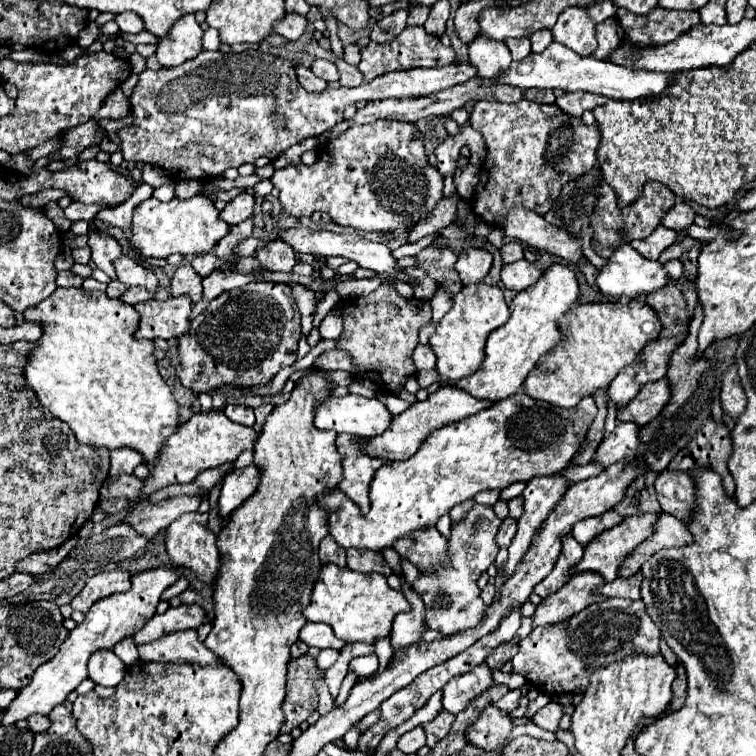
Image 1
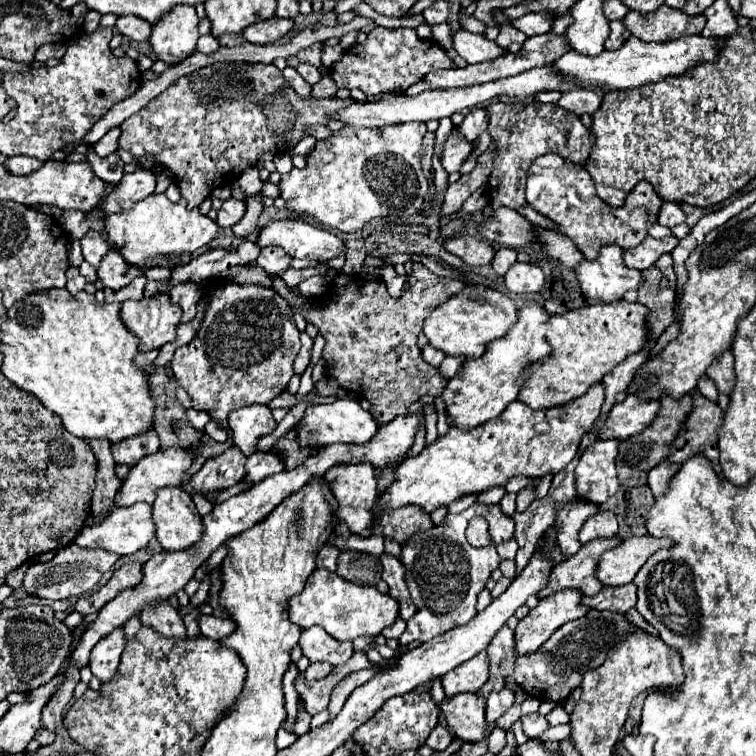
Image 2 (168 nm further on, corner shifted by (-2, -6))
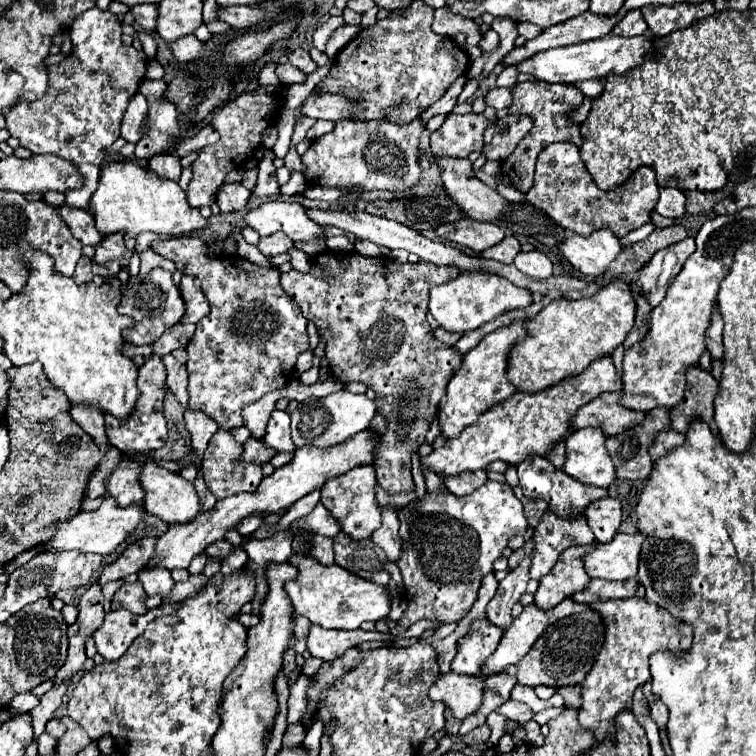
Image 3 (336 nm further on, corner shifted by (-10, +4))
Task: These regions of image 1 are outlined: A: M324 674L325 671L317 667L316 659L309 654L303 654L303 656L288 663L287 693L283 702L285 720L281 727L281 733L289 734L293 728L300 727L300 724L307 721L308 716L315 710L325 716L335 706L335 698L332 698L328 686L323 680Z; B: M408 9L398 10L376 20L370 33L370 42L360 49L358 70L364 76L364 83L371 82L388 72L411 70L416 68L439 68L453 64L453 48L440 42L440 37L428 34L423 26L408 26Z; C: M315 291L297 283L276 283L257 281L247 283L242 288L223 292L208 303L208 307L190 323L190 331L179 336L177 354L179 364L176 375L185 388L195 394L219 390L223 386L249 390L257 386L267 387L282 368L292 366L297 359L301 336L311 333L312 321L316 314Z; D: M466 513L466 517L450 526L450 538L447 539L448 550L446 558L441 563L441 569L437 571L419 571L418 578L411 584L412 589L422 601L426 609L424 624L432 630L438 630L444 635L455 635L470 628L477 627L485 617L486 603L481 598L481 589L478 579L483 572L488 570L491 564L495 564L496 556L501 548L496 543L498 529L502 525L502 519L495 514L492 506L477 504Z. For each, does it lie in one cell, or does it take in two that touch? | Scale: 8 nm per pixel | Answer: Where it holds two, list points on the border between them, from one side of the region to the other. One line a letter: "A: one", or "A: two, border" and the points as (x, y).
A: two, border (322, 679), (316, 678), (312, 682), (317, 692), (317, 709)
B: two, border (407, 25), (393, 38), (385, 42), (370, 39)
C: two, border (289, 283), (300, 316), (301, 335)
D: one

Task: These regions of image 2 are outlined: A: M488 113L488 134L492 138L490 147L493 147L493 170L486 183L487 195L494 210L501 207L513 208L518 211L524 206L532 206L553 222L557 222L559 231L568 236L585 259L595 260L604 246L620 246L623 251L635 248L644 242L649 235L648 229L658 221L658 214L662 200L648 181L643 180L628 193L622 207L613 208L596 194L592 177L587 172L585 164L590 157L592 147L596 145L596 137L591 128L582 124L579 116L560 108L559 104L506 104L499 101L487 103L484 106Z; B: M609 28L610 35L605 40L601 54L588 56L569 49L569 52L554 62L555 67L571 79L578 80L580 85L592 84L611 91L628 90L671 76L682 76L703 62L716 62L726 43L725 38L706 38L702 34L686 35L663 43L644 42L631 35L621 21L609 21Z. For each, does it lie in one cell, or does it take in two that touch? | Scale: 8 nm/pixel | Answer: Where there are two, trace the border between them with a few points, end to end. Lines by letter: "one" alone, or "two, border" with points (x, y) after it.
A: two, border (584, 167), (572, 164), (557, 153), (540, 155), (526, 173), (524, 194), (528, 204)
B: two, border (631, 35), (617, 48), (604, 49)

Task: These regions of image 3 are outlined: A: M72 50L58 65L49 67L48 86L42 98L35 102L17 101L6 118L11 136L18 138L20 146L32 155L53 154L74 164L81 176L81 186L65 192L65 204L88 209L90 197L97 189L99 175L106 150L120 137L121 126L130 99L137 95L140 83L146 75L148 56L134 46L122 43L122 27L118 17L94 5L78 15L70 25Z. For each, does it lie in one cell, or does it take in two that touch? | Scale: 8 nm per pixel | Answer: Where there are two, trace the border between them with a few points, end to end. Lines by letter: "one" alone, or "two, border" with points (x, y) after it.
A: one

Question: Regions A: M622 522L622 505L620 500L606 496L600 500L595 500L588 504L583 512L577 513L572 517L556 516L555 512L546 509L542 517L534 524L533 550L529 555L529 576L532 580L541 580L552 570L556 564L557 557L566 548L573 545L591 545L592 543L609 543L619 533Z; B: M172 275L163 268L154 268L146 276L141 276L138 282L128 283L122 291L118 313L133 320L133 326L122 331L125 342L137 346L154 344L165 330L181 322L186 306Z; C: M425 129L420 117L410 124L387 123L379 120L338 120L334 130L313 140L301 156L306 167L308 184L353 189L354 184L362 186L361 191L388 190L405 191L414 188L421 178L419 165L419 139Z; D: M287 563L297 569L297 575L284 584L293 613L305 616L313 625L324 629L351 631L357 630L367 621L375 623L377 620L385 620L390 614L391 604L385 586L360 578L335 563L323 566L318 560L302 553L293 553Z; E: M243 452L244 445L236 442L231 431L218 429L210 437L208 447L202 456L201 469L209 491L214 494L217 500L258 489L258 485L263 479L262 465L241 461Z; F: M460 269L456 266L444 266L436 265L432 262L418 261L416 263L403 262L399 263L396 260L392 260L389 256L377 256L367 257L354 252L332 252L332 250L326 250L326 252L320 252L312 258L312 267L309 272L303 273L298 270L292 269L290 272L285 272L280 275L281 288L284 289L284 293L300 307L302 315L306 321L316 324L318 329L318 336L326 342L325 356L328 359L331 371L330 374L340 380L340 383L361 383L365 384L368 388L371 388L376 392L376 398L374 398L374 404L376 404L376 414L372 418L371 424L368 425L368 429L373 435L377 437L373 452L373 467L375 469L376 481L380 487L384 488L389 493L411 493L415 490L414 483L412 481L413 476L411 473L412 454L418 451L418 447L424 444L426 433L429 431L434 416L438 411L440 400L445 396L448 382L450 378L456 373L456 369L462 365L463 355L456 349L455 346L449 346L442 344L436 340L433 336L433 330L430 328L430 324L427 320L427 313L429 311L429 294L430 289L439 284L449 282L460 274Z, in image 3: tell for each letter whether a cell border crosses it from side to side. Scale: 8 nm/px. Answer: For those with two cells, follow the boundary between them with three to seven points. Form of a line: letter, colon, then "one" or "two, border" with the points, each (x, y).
A: two, border (583, 510), (587, 526), (592, 532), (595, 542)
B: one
C: one
D: one
E: one
F: one

